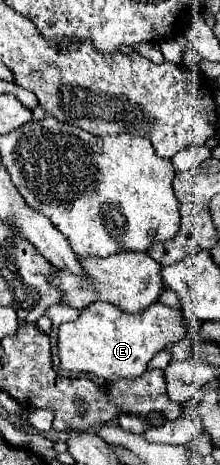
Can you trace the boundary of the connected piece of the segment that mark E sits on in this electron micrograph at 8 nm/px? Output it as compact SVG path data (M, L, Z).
M96 301L82 309L76 321L64 323L58 329L60 365L72 373L94 373L100 379L140 377L148 361L170 343L182 339L182 313L162 303L150 305L146 311L130 315L112 303Z

